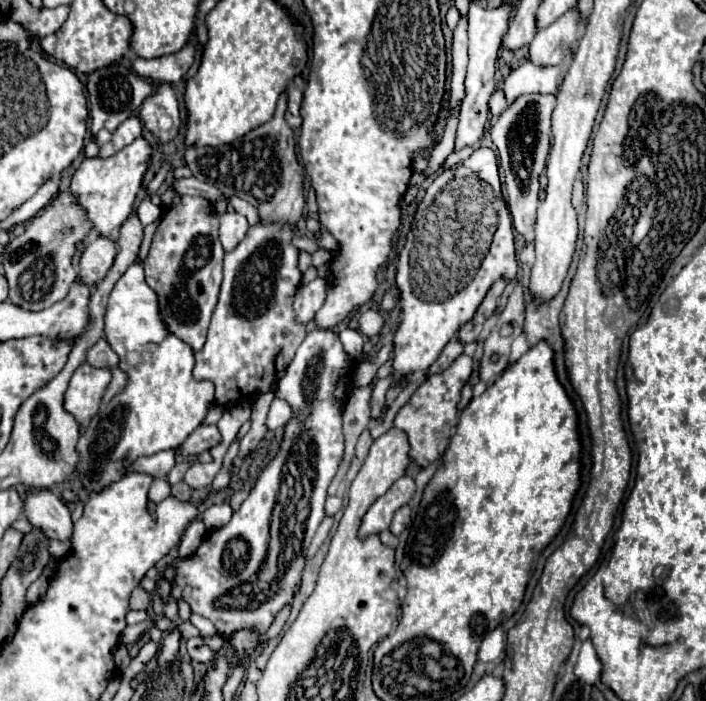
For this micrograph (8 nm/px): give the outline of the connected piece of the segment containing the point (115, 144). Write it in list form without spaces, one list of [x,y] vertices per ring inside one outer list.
[[[129,117],[125,123],[121,123],[121,127],[117,127],[117,129],[113,131],[111,141],[105,143],[105,145],[101,145],[99,157],[109,157],[109,155],[113,155],[115,151],[123,149],[125,145],[129,145],[131,141],[135,141],[135,139],[141,135],[141,129],[143,129],[143,127],[141,127],[139,117]]]

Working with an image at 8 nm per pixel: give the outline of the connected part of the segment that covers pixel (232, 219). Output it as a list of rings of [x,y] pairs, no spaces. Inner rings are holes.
[[[229,209],[227,213],[223,213],[219,217],[221,227],[219,227],[219,237],[223,243],[225,251],[233,251],[233,247],[237,247],[237,243],[241,243],[241,239],[245,239],[249,225],[247,219],[243,215],[239,215],[237,211]]]

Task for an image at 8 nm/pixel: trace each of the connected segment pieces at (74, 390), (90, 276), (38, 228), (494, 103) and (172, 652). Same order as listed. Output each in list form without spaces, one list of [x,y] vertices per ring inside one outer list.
[[[89,363],[79,365],[65,391],[65,409],[79,423],[85,423],[99,411],[101,395],[107,389],[109,381],[111,381],[109,369],[97,369]]]
[[[93,233],[87,239],[85,251],[81,255],[81,263],[79,263],[79,279],[87,285],[95,285],[97,281],[101,281],[107,271],[111,269],[113,261],[117,255],[117,247],[115,241],[111,237],[105,235],[97,235]]]
[[[63,189],[57,197],[43,207],[33,219],[25,223],[25,233],[15,237],[3,251],[5,277],[9,281],[9,299],[27,311],[43,311],[53,303],[65,299],[69,285],[75,281],[77,273],[71,259],[77,251],[77,243],[83,243],[93,225],[89,217],[77,203],[73,203],[71,189]]]
[[[499,89],[497,93],[493,93],[491,103],[489,103],[489,109],[491,109],[493,117],[499,117],[507,107],[509,107],[509,101],[507,101],[507,97],[505,97],[505,91]]]
[[[175,631],[175,633],[167,633],[165,641],[163,641],[163,649],[159,653],[159,663],[169,663],[177,657],[179,653],[179,641],[181,641],[181,635]]]

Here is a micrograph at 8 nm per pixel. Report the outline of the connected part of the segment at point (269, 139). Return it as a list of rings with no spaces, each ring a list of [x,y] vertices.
[[[285,93],[277,101],[271,121],[249,131],[245,137],[219,147],[185,147],[185,163],[193,177],[221,189],[225,195],[237,195],[257,207],[261,223],[285,223],[295,227],[305,205],[303,167],[295,155],[295,135],[283,113],[287,109]]]

